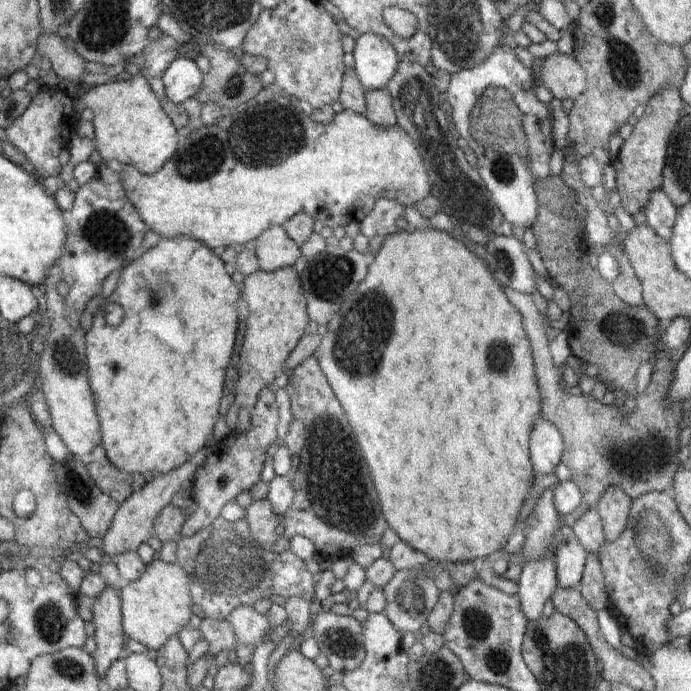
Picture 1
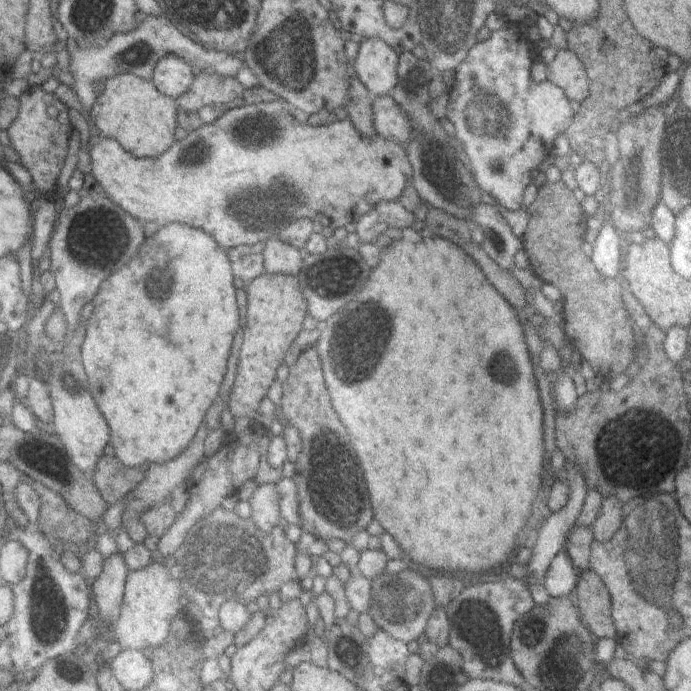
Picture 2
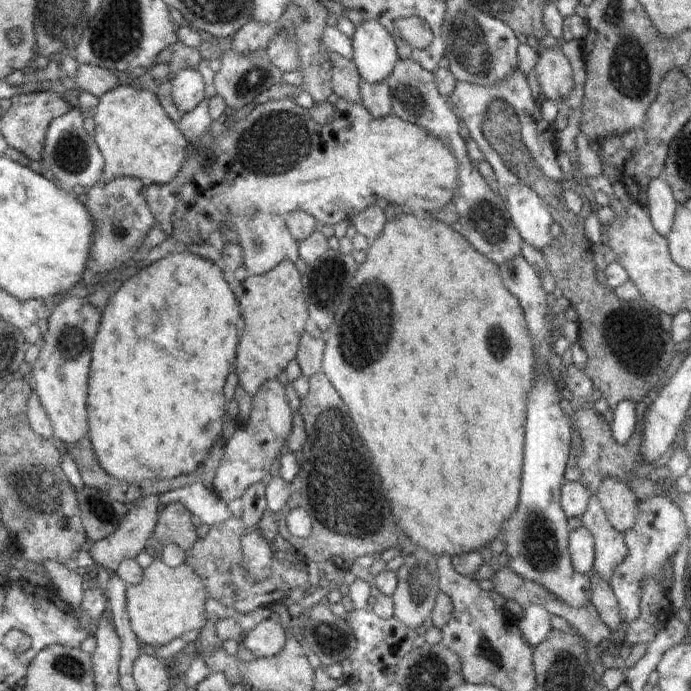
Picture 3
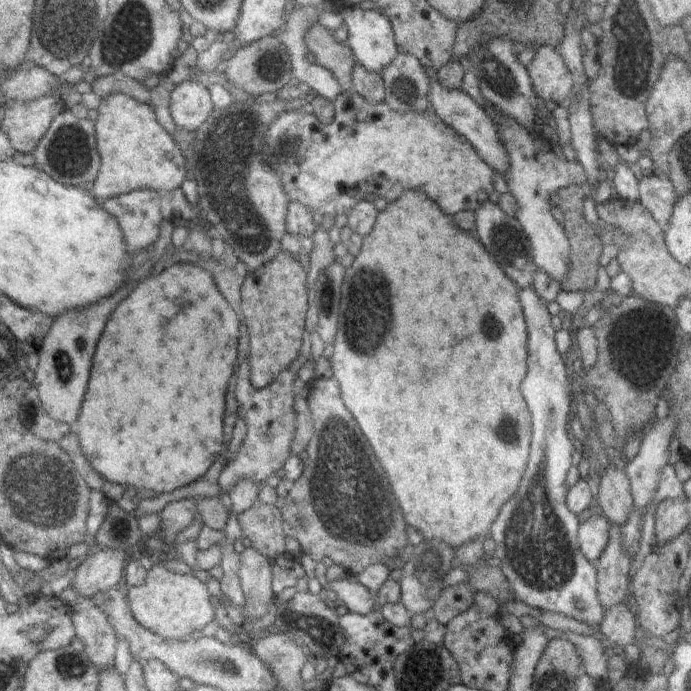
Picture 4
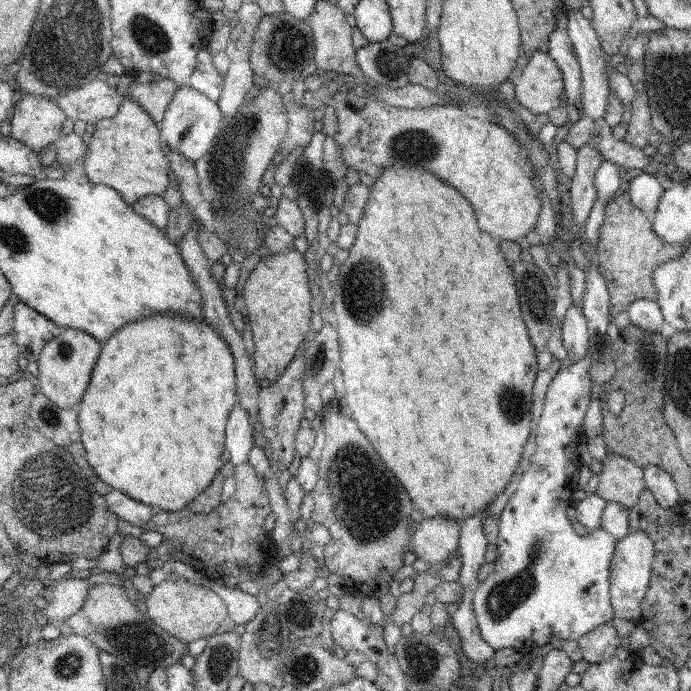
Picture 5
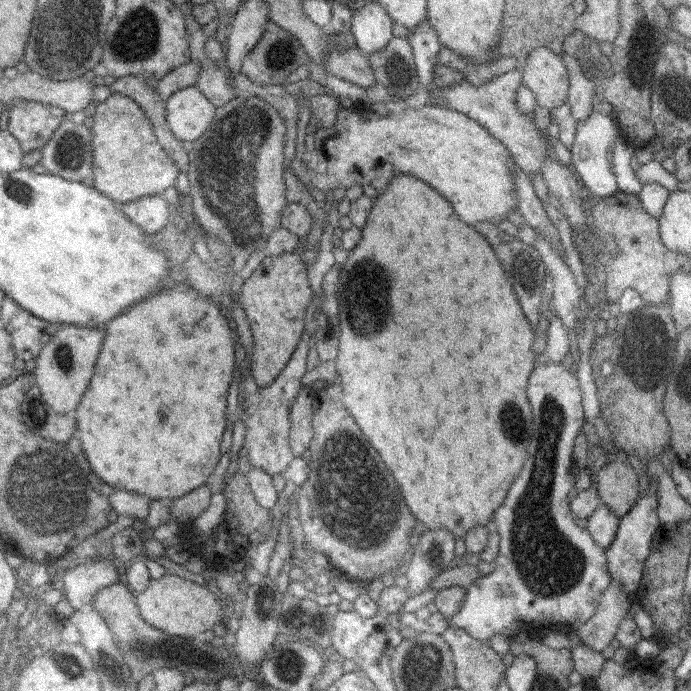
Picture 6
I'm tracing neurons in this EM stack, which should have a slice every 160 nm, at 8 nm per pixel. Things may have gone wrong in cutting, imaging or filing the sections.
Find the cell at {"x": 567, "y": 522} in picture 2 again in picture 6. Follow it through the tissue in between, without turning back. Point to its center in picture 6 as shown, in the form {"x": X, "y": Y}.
{"x": 520, "y": 676}

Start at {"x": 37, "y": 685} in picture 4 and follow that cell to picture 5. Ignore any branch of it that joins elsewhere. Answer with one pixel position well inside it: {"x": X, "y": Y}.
{"x": 57, "y": 689}

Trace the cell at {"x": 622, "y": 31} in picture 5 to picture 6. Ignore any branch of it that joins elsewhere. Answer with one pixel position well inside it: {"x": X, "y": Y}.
{"x": 600, "y": 22}

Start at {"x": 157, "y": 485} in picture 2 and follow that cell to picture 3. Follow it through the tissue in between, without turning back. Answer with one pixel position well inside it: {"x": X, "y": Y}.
{"x": 130, "y": 540}

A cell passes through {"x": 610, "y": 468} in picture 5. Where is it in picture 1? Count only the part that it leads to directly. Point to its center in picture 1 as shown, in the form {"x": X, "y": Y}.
{"x": 614, "y": 509}

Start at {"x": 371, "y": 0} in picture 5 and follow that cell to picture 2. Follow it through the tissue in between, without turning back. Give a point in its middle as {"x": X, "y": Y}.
{"x": 376, "y": 64}

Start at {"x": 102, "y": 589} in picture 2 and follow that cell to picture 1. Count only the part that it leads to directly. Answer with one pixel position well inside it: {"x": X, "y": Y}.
{"x": 107, "y": 606}

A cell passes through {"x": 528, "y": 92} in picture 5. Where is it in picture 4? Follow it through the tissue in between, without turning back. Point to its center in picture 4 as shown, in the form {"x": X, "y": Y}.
{"x": 552, "y": 81}

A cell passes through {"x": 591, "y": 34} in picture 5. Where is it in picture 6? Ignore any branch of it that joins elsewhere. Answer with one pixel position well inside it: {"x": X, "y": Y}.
{"x": 590, "y": 152}

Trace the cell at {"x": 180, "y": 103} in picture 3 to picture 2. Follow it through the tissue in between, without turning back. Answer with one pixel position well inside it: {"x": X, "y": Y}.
{"x": 173, "y": 76}

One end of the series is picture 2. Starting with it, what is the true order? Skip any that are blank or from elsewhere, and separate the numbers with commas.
2, 1, 3, 4, 6, 5

